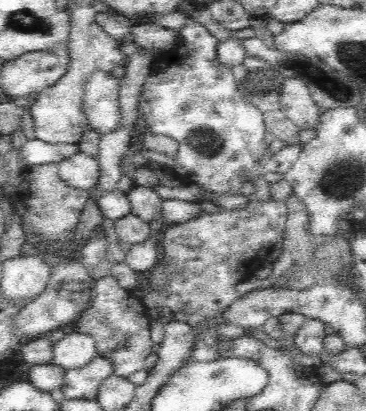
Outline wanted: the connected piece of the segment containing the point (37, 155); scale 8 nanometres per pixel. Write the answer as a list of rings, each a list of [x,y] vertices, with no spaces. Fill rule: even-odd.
[[[34,138],[24,143],[20,154],[27,167],[43,167],[67,159],[77,152],[79,148],[76,143],[45,143]]]

